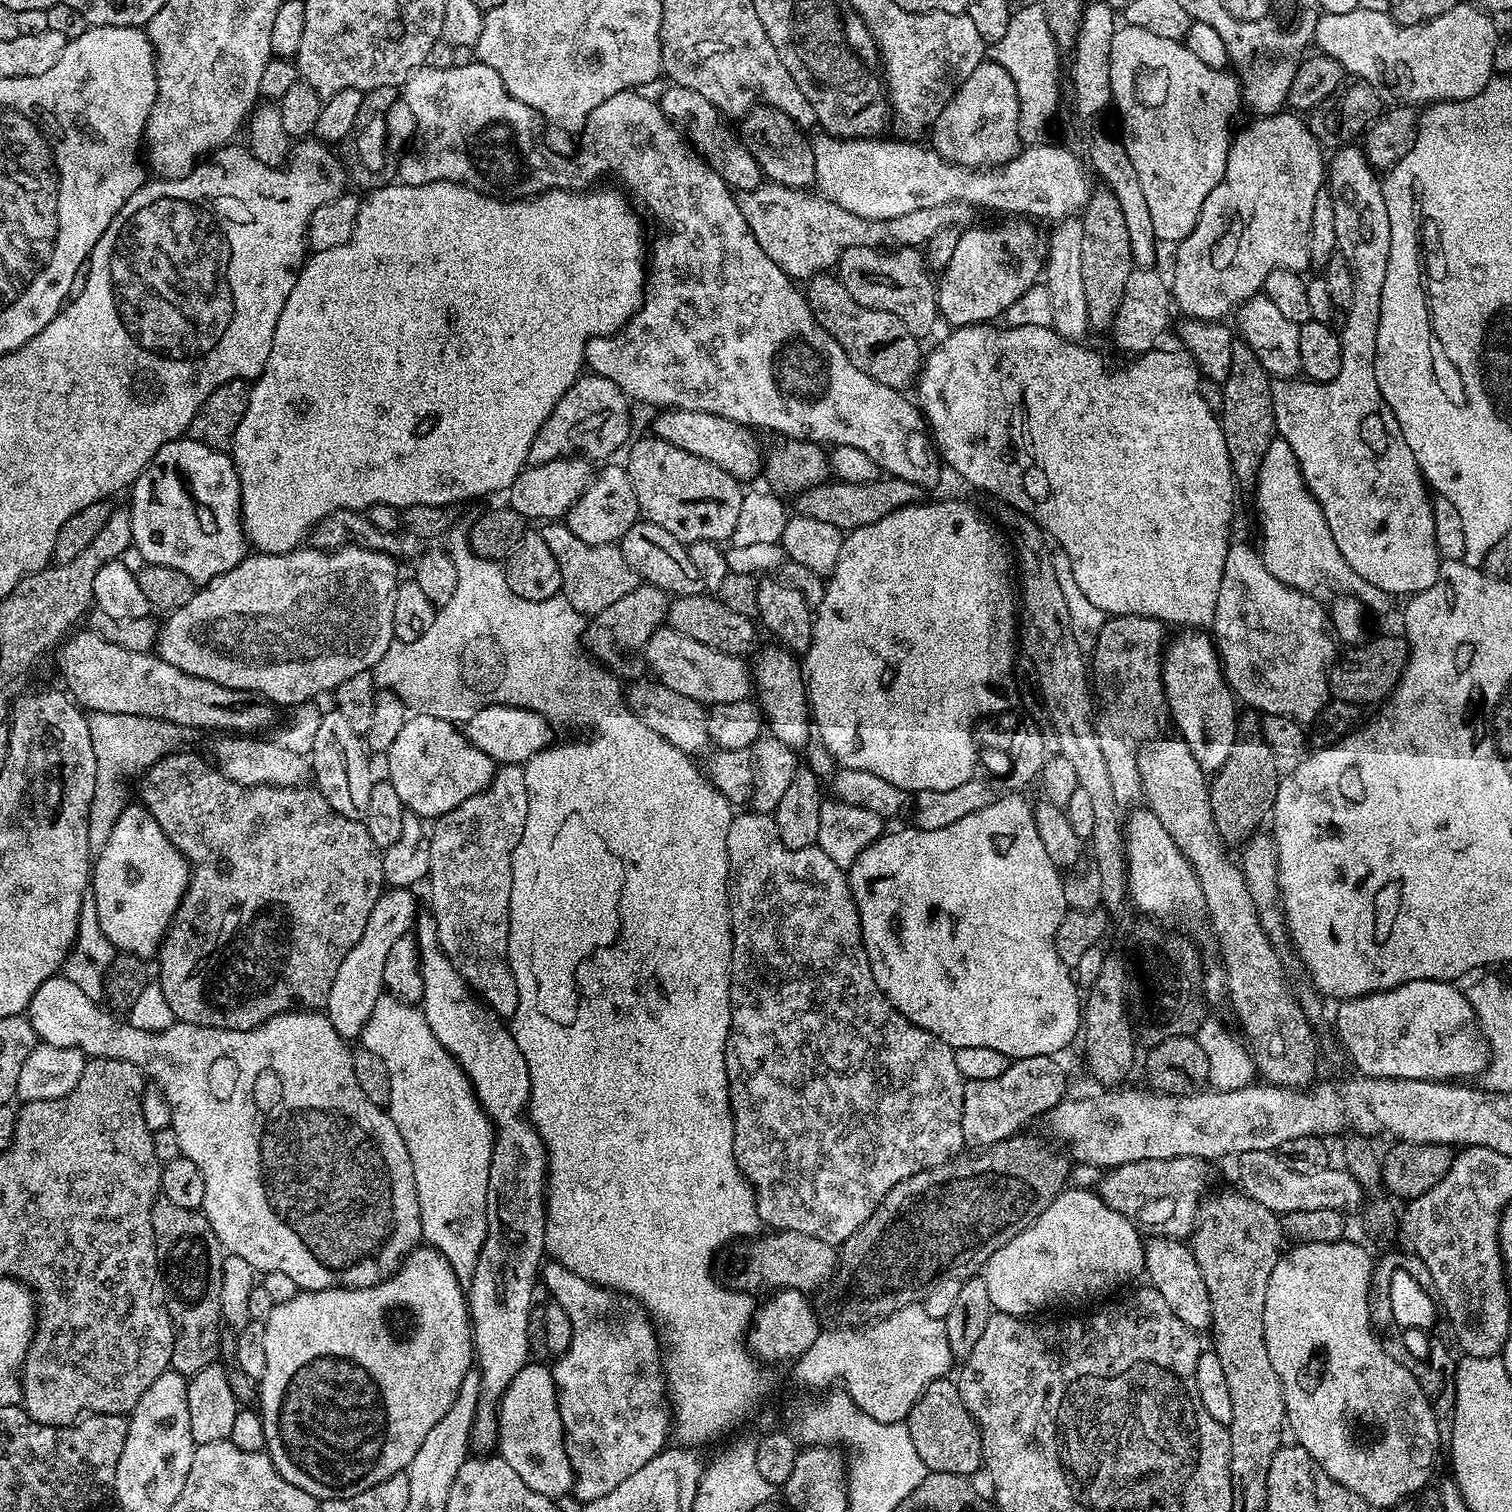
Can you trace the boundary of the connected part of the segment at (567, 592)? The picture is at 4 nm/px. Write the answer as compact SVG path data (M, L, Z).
M548 522L539 529L540 537L550 546L550 554L554 554L554 562L558 562L558 570L562 574L562 595L565 600L578 610L581 616L591 618L597 616L606 606L618 602L625 594L630 594L638 583L634 570L622 558L616 544L591 544L582 542L564 522Z

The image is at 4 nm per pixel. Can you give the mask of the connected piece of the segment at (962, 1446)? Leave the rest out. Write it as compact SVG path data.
M945 1378L930 1382L930 1386L926 1386L924 1393L909 1410L906 1423L910 1430L910 1439L918 1449L918 1458L922 1458L929 1472L945 1472L972 1478L976 1471L981 1471L984 1447L980 1427L974 1422L970 1410L966 1410L955 1379Z

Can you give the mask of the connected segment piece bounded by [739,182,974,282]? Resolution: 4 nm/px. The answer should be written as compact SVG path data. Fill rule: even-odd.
M762 182L754 190L739 197L740 209L762 250L776 265L797 282L807 282L817 274L835 269L840 256L847 248L854 246L899 246L914 248L927 244L934 234L942 230L973 223L973 205L962 200L942 202L942 206L926 206L922 210L913 210L902 214L902 218L889 220L867 220L842 210L834 202L822 195L813 194L802 188L787 188L781 184Z

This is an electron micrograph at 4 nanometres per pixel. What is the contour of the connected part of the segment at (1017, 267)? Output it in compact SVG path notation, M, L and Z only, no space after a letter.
M1016 218L1011 221L1012 228L976 228L968 226L957 237L954 254L938 276L936 285L936 307L939 315L944 316L952 326L966 324L988 324L995 316L1003 317L1012 303L1022 298L1031 287L1038 284L1046 263L1046 240L1040 237L1033 221Z

